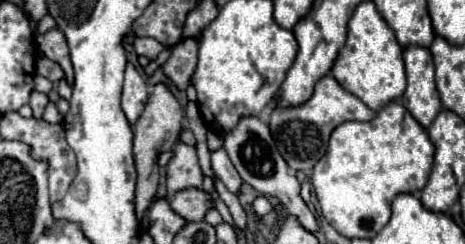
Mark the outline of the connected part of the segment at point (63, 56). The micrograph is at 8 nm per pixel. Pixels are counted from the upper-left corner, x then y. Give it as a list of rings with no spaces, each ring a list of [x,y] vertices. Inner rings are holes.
[[[51,29],[45,35],[37,35],[35,41],[37,41],[37,45],[45,57],[57,61],[63,67],[67,83],[73,83],[73,67],[69,61],[69,47],[67,47],[63,33],[59,29]]]

